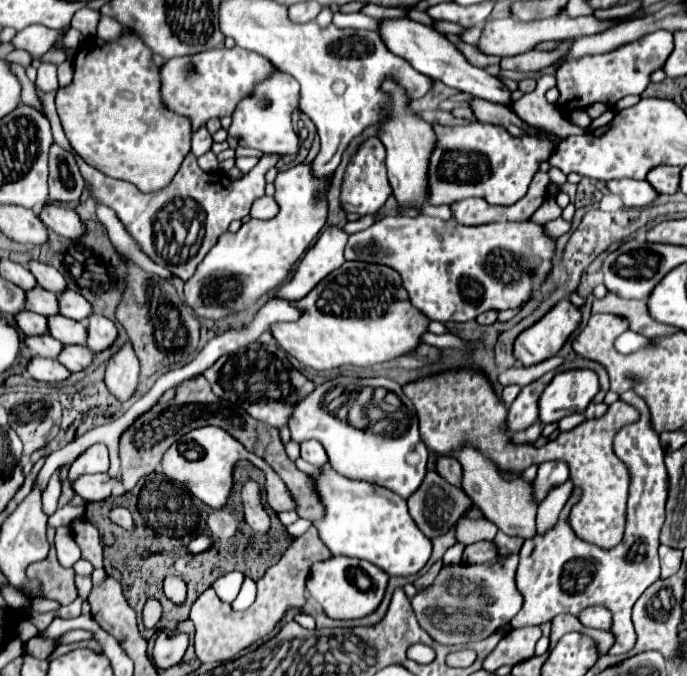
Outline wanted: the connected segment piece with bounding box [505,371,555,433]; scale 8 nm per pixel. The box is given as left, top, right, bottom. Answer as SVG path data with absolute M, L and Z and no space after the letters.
M549 371L543 377L539 377L537 381L529 383L529 385L525 385L521 389L521 393L515 399L515 403L509 407L509 413L507 413L507 419L505 419L505 429L509 433L523 431L523 429L531 427L537 421L537 401L539 401L539 395L549 385L553 375L555 373Z

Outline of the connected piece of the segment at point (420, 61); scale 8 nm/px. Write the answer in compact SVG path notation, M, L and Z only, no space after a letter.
M401 17L401 19L381 19L379 21L379 35L381 35L383 43L387 45L387 49L391 53L395 53L397 57L403 57L413 69L417 69L419 73L427 75L429 79L443 81L445 85L449 85L453 89L471 93L473 97L481 97L481 99L487 99L491 103L511 105L509 89L499 79L491 77L485 69L473 67L465 59L465 55L457 49L457 45L453 45L445 35L435 31L433 27L427 27L423 23L411 21L407 17Z

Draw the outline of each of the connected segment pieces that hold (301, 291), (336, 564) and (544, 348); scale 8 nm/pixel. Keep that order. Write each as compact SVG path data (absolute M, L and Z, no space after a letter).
M339 227L325 229L317 243L301 259L293 279L289 283L283 283L275 291L273 299L303 299L323 277L327 277L331 271L339 269L345 263L343 247L343 231Z
M335 555L331 559L313 563L307 579L307 591L323 607L325 615L333 619L357 619L369 615L381 603L385 585L387 585L385 571L379 571L379 567L363 559L353 559L343 555Z
M561 301L541 321L517 337L515 359L529 367L555 357L579 323L581 311L571 301Z

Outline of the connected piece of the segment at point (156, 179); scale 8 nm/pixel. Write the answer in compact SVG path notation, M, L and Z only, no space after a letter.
M125 31L125 35L115 41L87 37L77 47L73 71L73 83L57 91L55 105L63 131L79 157L103 175L129 181L141 191L157 191L169 185L191 151L191 119L173 113L163 105L159 67L153 63L153 51L143 39L133 31Z

